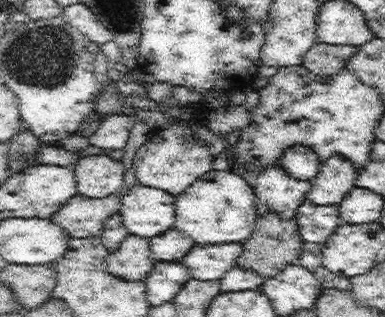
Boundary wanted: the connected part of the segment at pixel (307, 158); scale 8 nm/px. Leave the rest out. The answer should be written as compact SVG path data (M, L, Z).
M302 146L290 148L282 155L279 166L297 181L312 181L320 173L320 160L314 151Z

